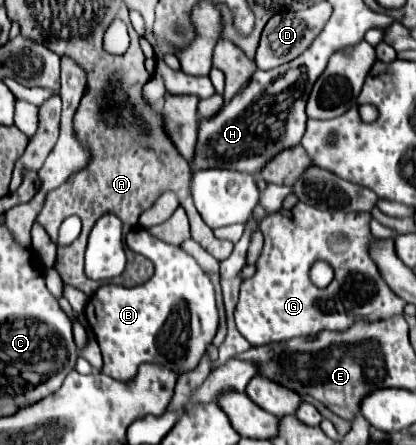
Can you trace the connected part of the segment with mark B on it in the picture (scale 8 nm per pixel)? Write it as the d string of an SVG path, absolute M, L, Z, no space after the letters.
M134 228L126 236L126 246L154 264L154 276L134 288L100 286L88 300L84 314L102 350L102 372L120 382L130 382L140 364L160 364L176 374L192 372L218 330L216 292L208 274L194 258L186 258L180 246L150 242L146 228Z

